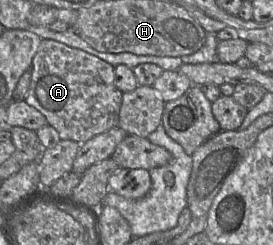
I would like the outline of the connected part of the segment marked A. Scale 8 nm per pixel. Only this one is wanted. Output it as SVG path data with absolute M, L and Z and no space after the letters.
M42 39L32 60L32 68L30 88L25 101L44 115L48 124L58 131L61 140L84 143L118 125L123 92L115 86L114 67L108 62L61 42Z

